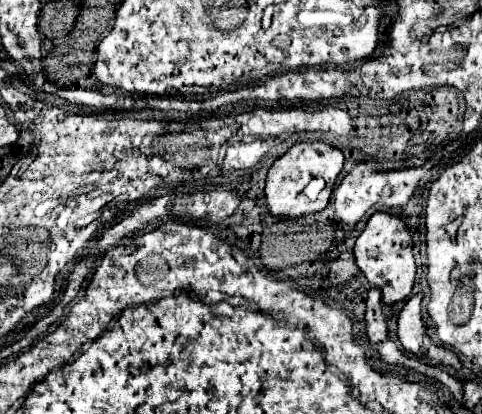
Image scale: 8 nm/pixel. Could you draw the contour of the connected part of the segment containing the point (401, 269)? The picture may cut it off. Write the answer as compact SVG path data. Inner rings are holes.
M376 211L370 217L366 229L356 239L354 255L356 255L356 263L362 269L362 273L366 275L366 279L372 285L382 289L384 303L394 305L398 301L404 301L410 295L412 285L414 285L414 275L416 275L416 263L414 263L414 255L412 255L412 235L400 215Z

